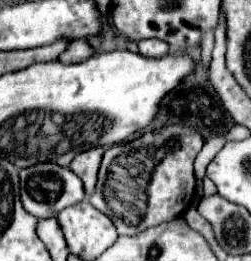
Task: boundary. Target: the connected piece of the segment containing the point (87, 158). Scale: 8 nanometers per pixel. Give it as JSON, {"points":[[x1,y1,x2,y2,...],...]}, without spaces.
{"points":[[91,148,87,152,81,152,79,156,73,158,73,162,69,164,69,170,75,172,85,188,85,194,91,196,95,190,95,182,97,182,97,170,103,158,103,148]]}

